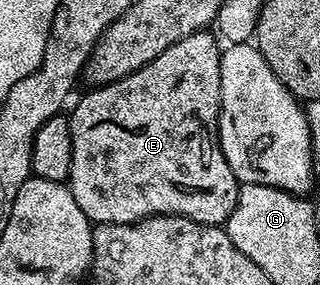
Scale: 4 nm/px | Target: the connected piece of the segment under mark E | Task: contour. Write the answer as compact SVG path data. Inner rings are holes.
M185 37L177 40L176 43L171 43L170 46L165 48L164 51L158 53L158 57L154 57L144 67L139 67L137 71L132 71L130 74L124 76L123 79L115 79L112 83L105 83L103 85L93 86L92 91L88 91L80 100L76 103L76 108L73 109L72 115L67 116L68 128L70 129L70 145L72 146L72 156L70 157L70 169L68 170L68 178L66 180L66 186L68 192L74 197L74 201L78 205L78 209L82 209L82 213L87 217L88 222L93 225L99 225L101 223L137 223L138 220L145 218L150 215L181 215L186 217L190 221L195 223L211 223L215 224L216 219L216 163L218 167L218 159L214 154L214 131L210 126L215 124L216 115L220 112L220 64L218 62L217 52L212 52L212 43L208 39L200 39L204 37Z

